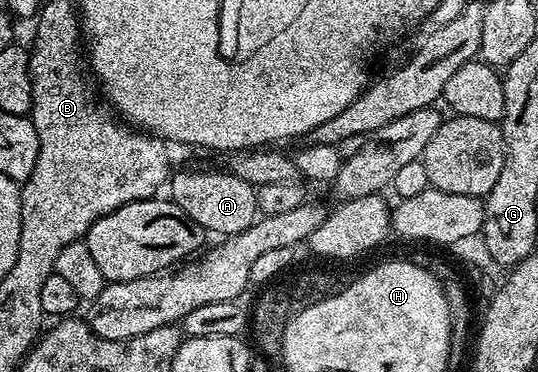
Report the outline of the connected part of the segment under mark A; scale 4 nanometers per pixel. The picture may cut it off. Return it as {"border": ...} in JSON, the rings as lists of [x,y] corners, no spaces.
{"border":[[[229,170],[223,172],[179,172],[176,171],[169,180],[169,198],[193,222],[197,222],[209,234],[215,232],[219,238],[236,236],[241,230],[249,230],[259,219],[261,213],[255,197],[255,185],[237,178]]]}

